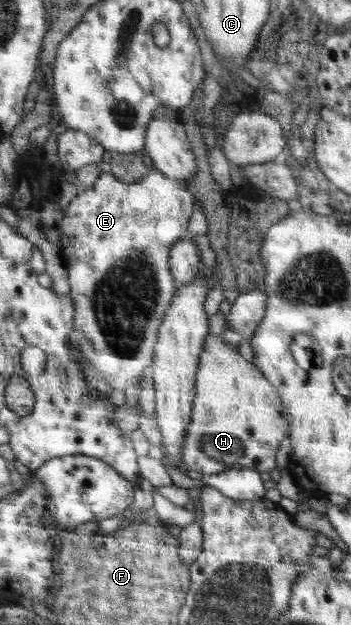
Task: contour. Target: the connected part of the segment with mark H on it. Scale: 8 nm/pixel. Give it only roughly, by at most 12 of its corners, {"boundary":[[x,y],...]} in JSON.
{"boundary":[[206,337],[183,460],[275,473],[281,394]]}

